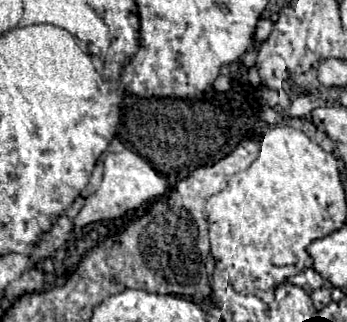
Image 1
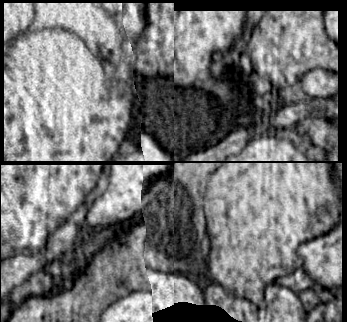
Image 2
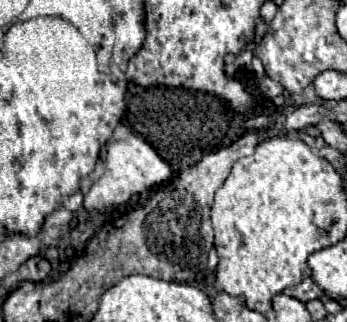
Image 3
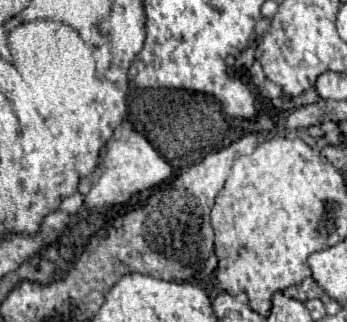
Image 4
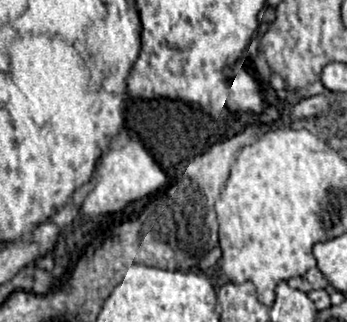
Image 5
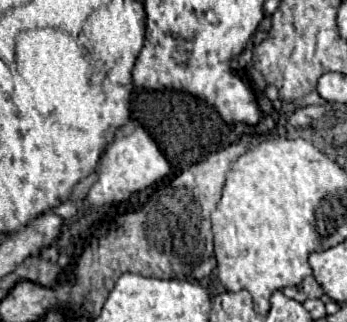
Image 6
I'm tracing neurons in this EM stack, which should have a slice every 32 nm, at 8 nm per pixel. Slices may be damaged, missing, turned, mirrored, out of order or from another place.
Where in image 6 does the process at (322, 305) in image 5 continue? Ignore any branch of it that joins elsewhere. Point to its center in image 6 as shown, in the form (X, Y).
(318, 311)

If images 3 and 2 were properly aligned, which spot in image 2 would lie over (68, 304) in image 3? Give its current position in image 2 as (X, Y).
(72, 319)

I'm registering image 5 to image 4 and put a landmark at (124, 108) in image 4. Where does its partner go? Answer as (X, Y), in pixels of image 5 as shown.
(119, 118)

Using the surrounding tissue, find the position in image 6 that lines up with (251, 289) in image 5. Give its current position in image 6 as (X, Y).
(246, 299)

